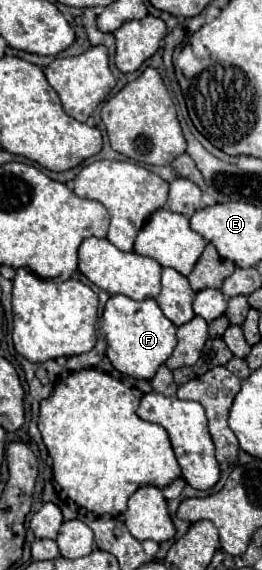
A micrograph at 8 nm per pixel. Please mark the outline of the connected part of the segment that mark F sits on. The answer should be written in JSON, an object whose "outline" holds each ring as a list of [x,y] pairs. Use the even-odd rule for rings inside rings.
{"outline":[[[116,294],[116,298],[110,298],[104,306],[100,330],[108,342],[106,356],[110,358],[112,366],[132,378],[150,380],[176,348],[176,326],[162,314],[154,298],[136,302],[128,296]]]}

